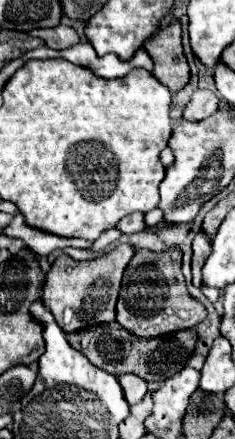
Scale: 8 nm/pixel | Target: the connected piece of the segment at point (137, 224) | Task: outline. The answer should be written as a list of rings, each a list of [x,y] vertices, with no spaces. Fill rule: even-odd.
[[[141,212],[129,214],[127,218],[123,218],[123,220],[117,224],[117,228],[119,228],[121,232],[139,232],[139,230],[143,230],[143,228],[145,228],[145,224],[143,224],[143,214],[141,214]]]

